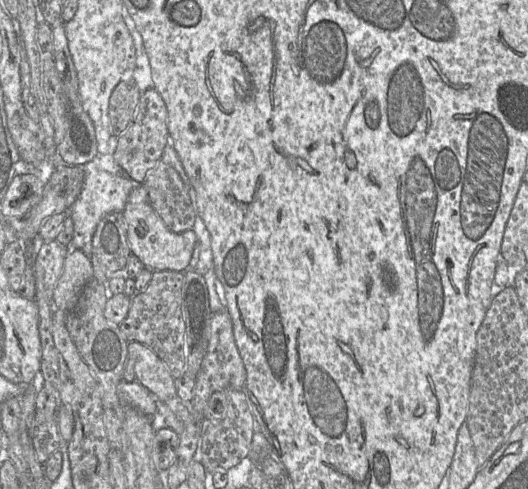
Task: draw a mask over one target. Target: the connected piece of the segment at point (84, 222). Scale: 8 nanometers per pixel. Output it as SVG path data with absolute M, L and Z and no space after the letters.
M93 160L83 165L83 169L84 169L85 178L81 193L74 202L74 204L72 205L72 207L67 212L67 216L71 217L74 227L72 240L70 241L70 244L67 247L68 247L68 253L70 249L77 249L82 251L86 256L88 256L91 259L92 238L100 220L105 215L111 212L123 212L130 192L134 189L134 187L140 184L134 182L131 179L117 176L103 170L99 170L94 165Z

